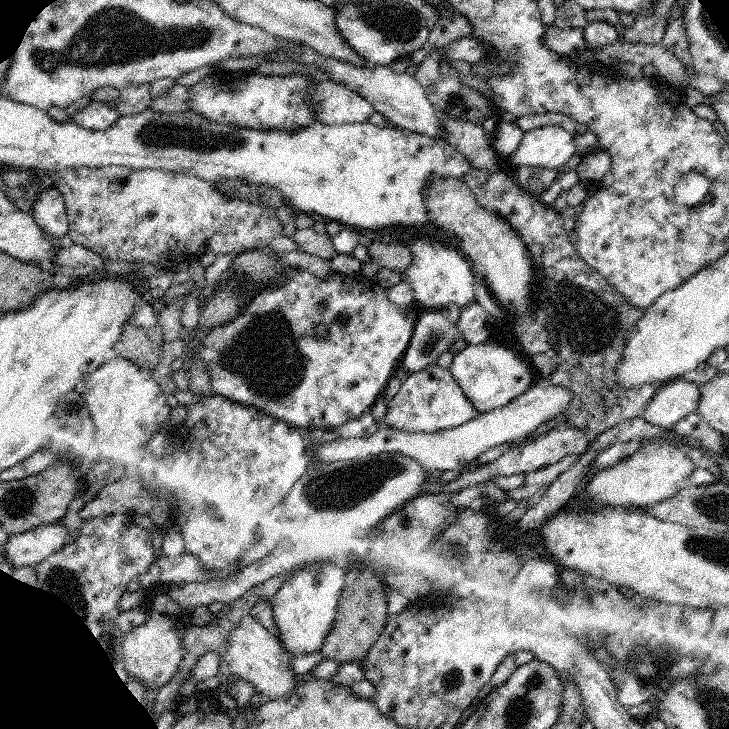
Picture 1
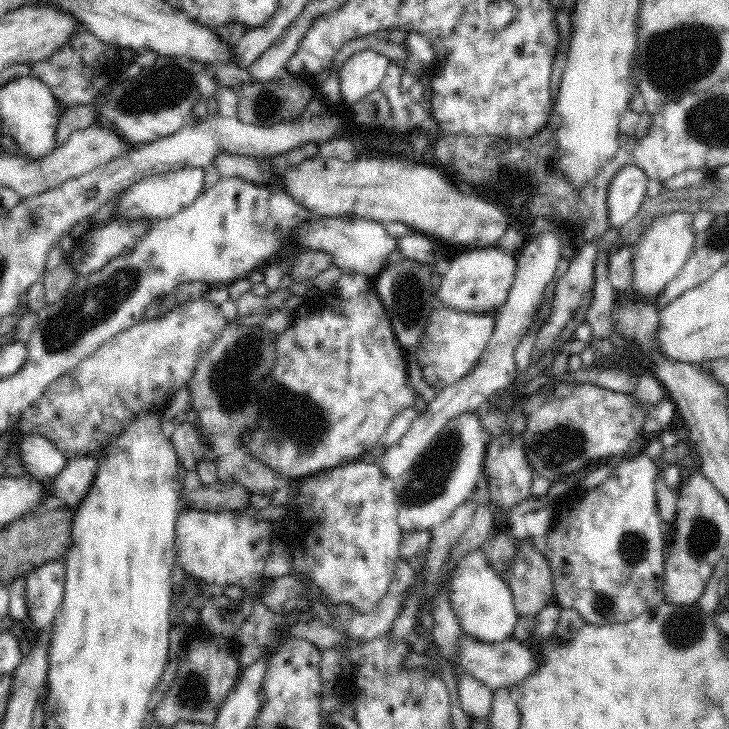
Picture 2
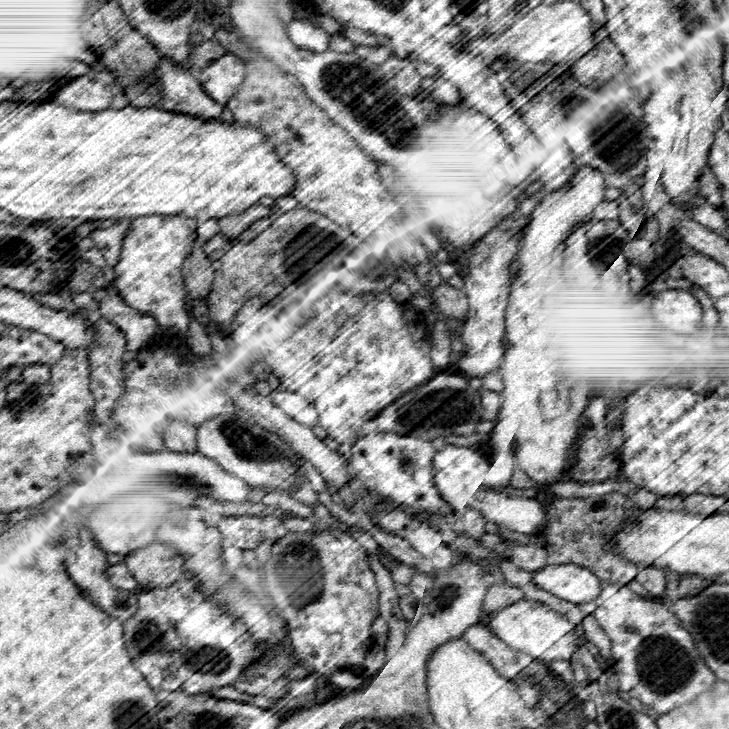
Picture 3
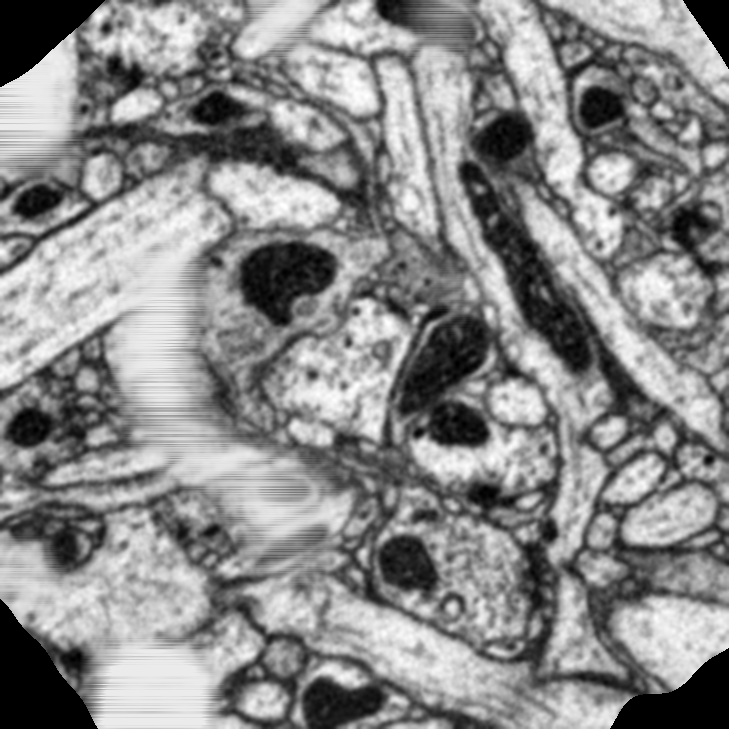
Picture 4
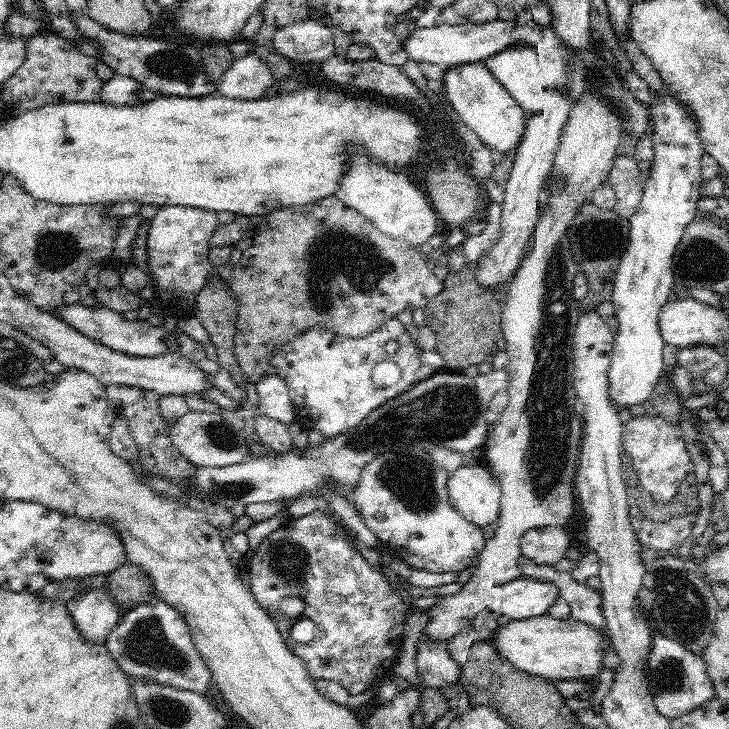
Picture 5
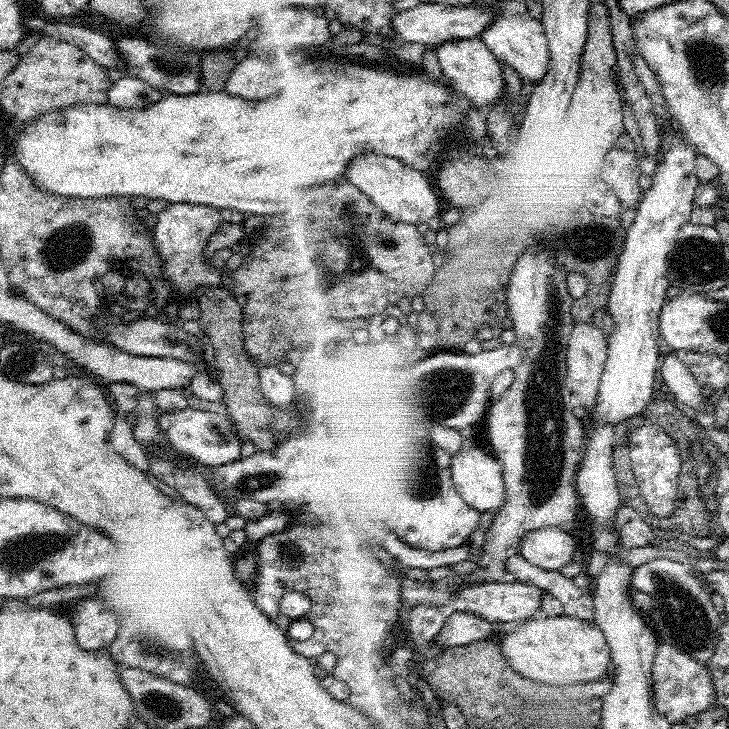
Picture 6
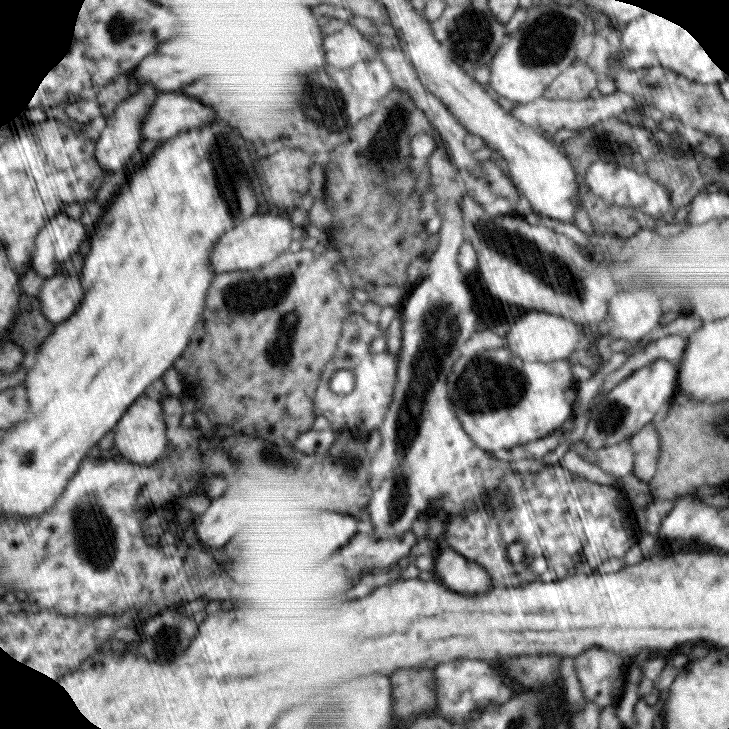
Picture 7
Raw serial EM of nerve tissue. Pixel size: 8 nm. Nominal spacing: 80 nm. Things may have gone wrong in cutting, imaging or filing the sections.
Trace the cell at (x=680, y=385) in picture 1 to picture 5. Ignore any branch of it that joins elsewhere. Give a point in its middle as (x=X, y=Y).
(x=523, y=598)

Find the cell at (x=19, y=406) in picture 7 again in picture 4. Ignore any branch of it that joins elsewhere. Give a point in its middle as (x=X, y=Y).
(x=0, y=253)

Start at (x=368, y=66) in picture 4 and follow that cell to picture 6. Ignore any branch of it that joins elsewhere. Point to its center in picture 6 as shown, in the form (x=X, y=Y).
(x=468, y=64)

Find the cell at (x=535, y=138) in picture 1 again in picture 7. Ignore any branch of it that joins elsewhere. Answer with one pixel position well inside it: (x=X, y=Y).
(x=528, y=63)

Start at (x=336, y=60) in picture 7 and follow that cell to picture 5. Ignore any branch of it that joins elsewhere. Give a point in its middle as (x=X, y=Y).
(x=624, y=176)

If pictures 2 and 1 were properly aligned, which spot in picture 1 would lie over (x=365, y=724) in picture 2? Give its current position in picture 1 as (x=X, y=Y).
(x=134, y=637)

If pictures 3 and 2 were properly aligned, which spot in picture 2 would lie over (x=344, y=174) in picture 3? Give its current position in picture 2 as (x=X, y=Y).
(x=153, y=345)

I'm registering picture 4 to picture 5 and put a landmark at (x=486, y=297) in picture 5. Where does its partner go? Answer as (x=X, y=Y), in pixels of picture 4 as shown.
(x=425, y=232)

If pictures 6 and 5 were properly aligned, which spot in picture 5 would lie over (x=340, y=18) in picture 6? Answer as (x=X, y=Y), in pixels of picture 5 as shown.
(x=341, y=40)

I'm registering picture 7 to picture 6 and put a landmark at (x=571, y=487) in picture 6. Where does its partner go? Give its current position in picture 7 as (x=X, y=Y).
(x=590, y=264)

